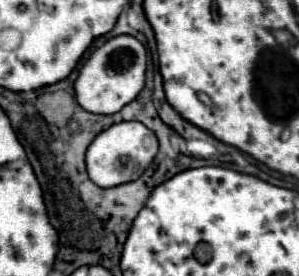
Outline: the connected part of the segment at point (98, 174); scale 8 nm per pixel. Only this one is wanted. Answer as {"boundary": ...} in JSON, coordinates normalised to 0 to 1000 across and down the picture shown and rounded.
{"boundary":[[[405,438],[371,453],[358,475],[331,482],[291,540],[291,627],[298,649],[331,678],[391,678],[452,656],[498,605],[525,562],[525,496],[465,438]]]}

